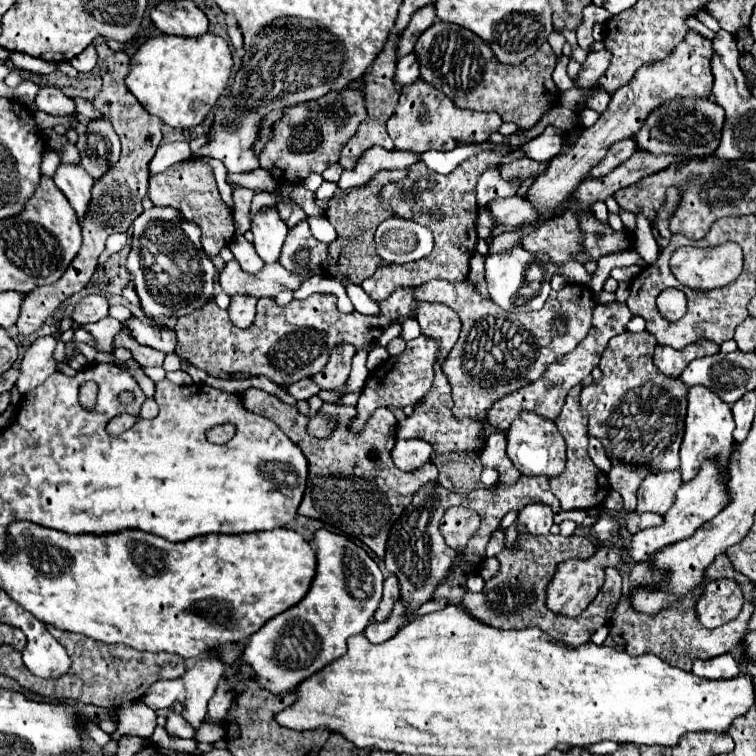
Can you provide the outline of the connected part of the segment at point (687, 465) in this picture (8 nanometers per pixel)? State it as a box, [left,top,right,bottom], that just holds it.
[680,386,734,482]

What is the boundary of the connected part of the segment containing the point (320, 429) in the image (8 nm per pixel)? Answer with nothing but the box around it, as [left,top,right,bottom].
[308,416,332,438]

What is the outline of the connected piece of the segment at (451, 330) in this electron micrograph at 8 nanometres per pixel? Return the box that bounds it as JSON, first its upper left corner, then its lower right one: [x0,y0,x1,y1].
[416,302,460,362]

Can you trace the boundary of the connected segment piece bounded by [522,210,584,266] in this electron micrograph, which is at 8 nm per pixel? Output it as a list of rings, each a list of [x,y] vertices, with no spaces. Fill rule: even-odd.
[[[564,210],[564,214],[554,216],[526,236],[522,248],[532,254],[548,254],[556,266],[576,260],[576,254],[580,254],[580,242],[584,242],[584,234],[580,234],[580,224],[574,216],[576,214],[572,214],[572,210]]]

